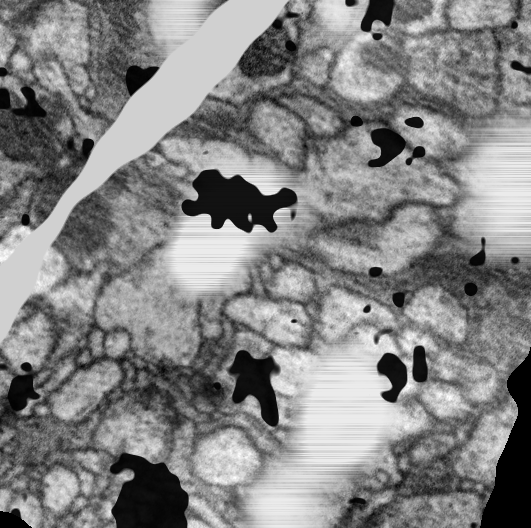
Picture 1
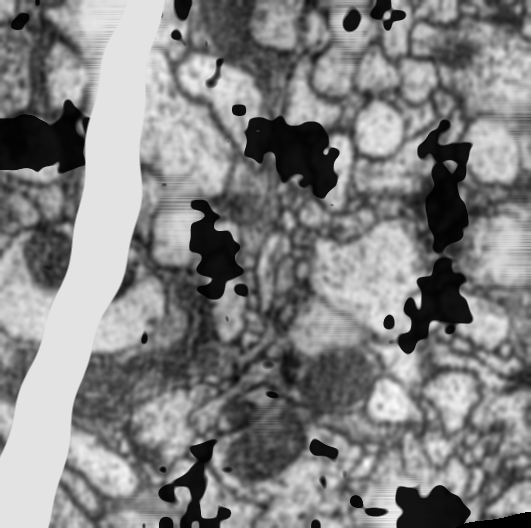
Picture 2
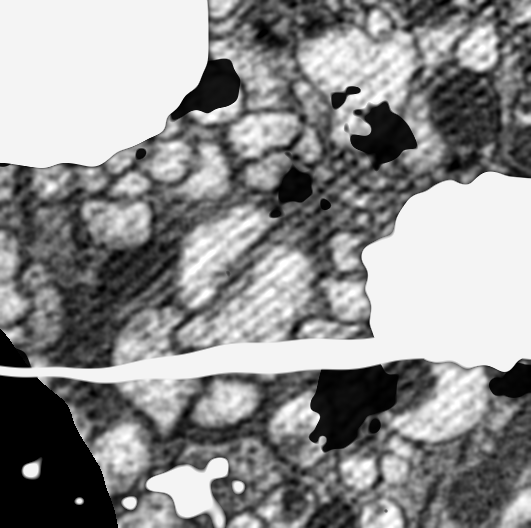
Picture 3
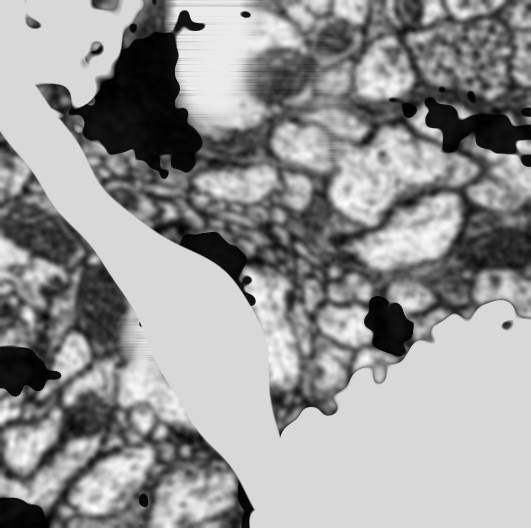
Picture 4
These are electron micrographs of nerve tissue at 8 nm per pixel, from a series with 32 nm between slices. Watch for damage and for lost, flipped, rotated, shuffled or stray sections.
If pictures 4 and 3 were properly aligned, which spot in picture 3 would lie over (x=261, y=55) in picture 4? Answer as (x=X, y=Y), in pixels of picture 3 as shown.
(x=424, y=397)

